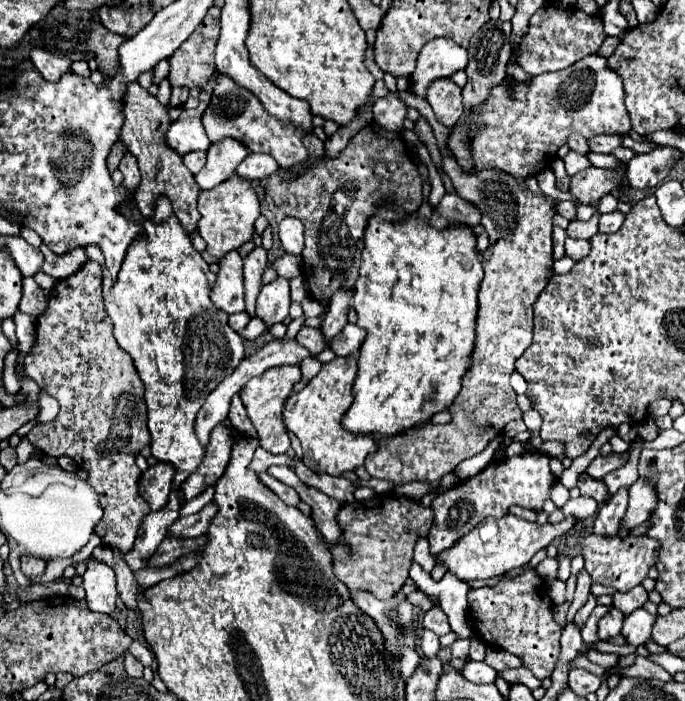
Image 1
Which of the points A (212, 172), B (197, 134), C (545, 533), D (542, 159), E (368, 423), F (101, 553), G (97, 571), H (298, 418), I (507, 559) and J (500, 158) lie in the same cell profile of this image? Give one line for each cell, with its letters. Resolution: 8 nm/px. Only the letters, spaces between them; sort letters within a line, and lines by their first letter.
A
B
C I
D J
E
F
G
H

